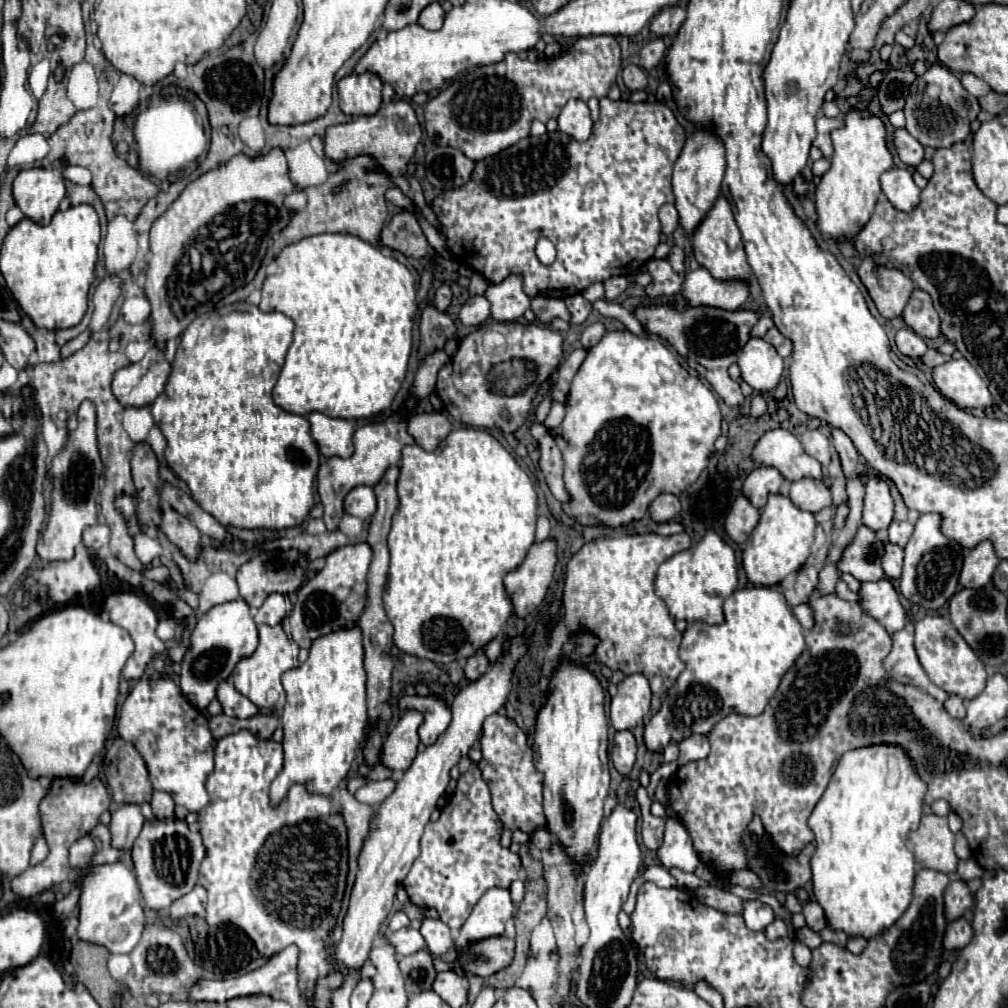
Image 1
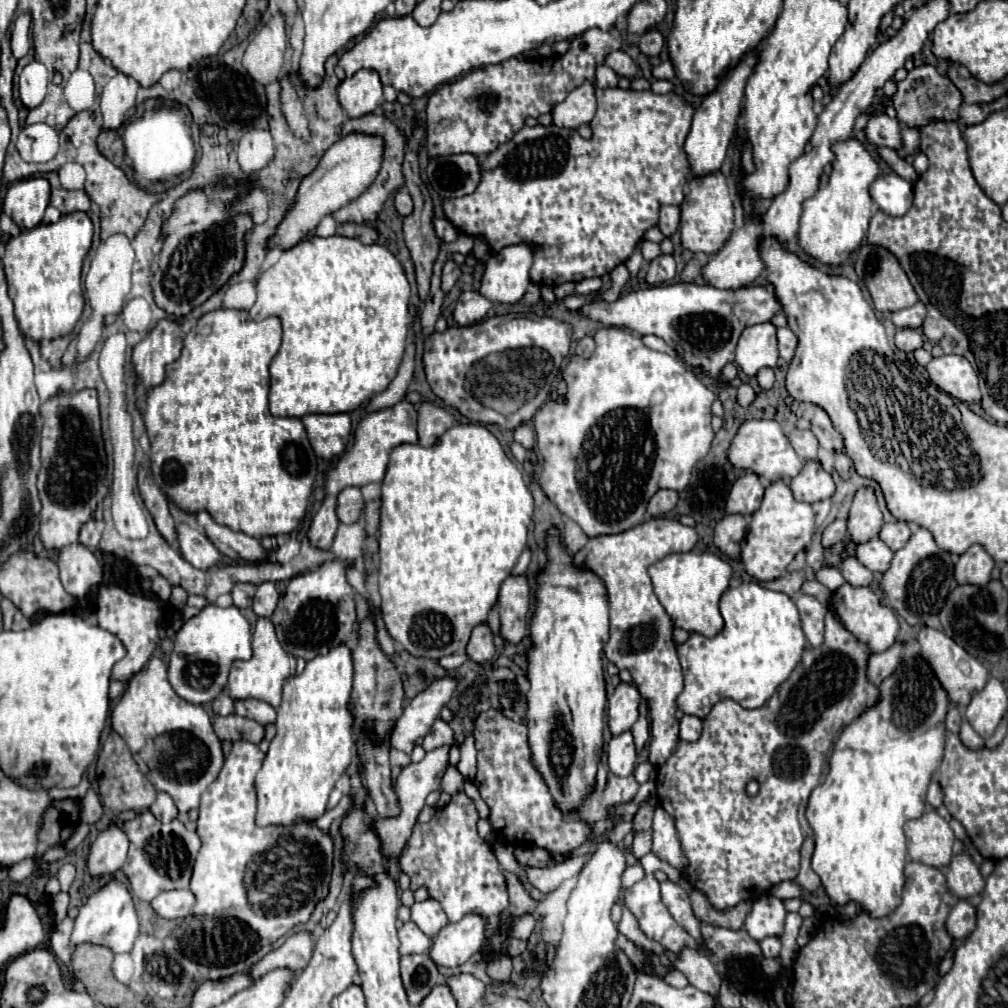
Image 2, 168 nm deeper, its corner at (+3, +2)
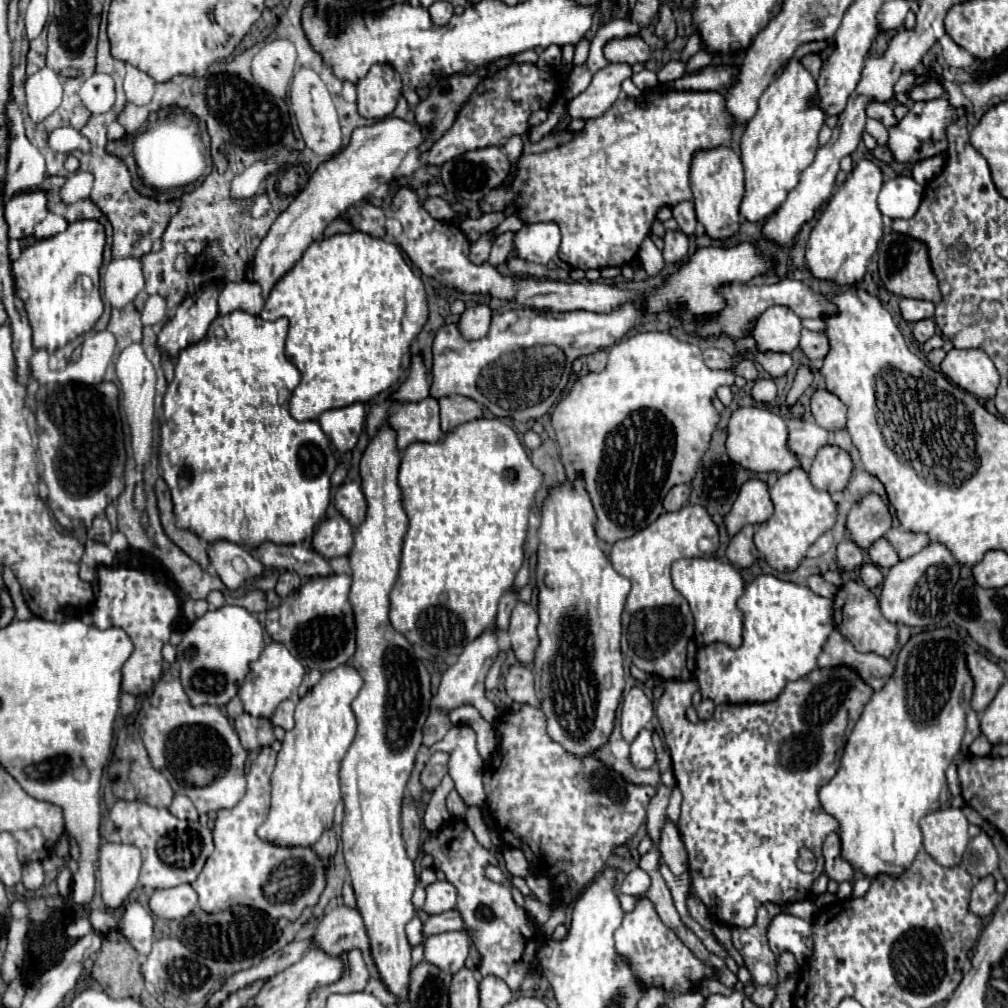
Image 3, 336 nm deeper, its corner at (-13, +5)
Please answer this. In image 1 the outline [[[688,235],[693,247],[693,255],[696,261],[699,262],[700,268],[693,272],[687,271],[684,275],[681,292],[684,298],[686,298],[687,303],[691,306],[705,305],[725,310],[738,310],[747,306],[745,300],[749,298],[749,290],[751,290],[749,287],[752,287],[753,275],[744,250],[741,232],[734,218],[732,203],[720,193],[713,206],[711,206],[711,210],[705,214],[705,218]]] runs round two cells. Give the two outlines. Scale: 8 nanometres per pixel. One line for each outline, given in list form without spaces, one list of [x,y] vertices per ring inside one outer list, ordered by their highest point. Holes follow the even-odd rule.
[[[719,194],[719,197],[711,206],[711,210],[705,214],[705,218],[688,235],[696,261],[703,268],[707,268],[712,276],[719,280],[739,279],[747,281],[747,283],[753,282],[753,275],[744,250],[741,232],[734,218],[732,203],[723,194]]]
[[[700,266],[693,272],[687,271],[685,273],[681,292],[691,306],[705,305],[725,310],[738,310],[747,306],[745,300],[749,298],[749,290],[751,290],[749,287],[752,287],[752,284],[744,280],[719,280],[712,276],[707,268]]]

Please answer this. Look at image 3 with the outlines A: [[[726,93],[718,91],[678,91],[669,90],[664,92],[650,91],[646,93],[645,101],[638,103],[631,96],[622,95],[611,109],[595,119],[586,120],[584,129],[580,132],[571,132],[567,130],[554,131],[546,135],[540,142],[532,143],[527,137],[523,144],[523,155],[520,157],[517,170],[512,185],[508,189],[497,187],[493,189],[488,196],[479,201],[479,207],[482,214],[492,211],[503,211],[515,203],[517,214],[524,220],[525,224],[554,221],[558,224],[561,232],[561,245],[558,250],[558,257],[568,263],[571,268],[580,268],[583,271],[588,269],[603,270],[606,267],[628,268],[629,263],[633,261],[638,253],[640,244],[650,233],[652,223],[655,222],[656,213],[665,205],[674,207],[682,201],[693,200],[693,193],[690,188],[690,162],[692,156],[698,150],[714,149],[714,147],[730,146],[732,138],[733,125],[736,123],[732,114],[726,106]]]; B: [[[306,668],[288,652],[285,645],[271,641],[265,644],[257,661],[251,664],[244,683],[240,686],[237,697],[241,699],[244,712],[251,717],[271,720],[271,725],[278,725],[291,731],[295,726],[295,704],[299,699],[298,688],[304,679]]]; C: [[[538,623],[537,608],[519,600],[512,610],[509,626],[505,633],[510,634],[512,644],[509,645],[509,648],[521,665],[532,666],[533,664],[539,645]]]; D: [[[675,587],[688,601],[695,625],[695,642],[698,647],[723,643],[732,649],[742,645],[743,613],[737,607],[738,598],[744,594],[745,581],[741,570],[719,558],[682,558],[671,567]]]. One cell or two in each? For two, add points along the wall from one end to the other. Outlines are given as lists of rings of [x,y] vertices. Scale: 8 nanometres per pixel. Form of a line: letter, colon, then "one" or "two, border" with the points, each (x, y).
A: one
B: two, border (295, 701), (285, 699), (275, 709), (270, 717), (271, 719)
C: one
D: one

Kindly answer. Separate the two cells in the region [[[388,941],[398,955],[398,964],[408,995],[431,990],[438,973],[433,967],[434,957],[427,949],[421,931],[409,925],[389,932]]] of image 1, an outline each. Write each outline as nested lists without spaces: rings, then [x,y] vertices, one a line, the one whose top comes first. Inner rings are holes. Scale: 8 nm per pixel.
[[[410,925],[406,928],[389,932],[388,941],[395,948],[398,957],[415,954],[415,952],[427,948],[421,931]]]
[[[427,948],[415,954],[398,957],[398,964],[403,973],[406,992],[409,996],[432,989],[438,974],[433,967],[433,960],[434,957]]]

